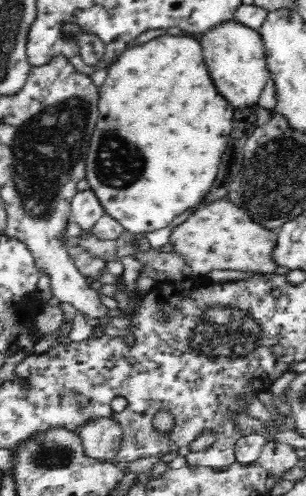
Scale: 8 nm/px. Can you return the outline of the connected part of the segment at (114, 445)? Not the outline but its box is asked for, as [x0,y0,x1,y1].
[76,417,123,462]

